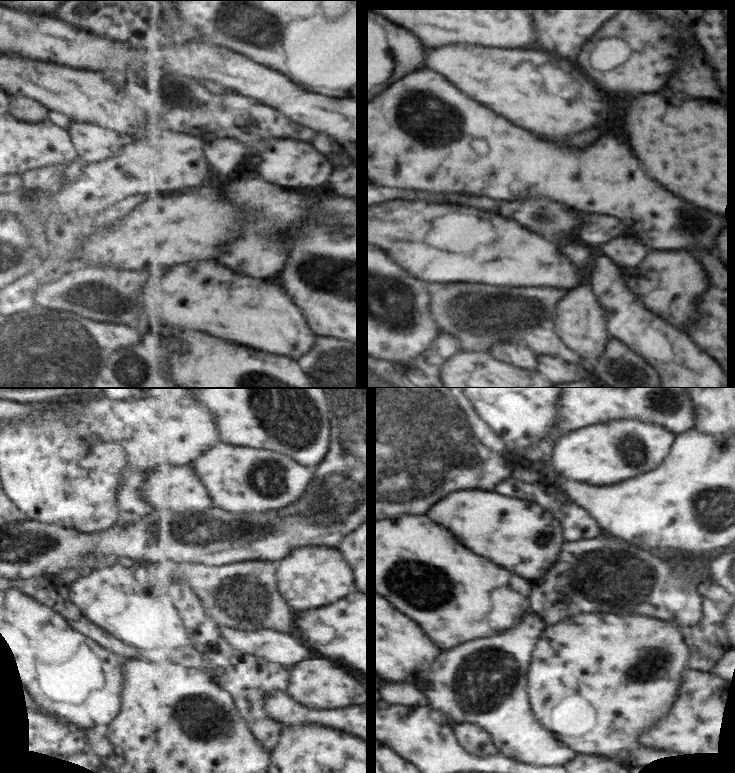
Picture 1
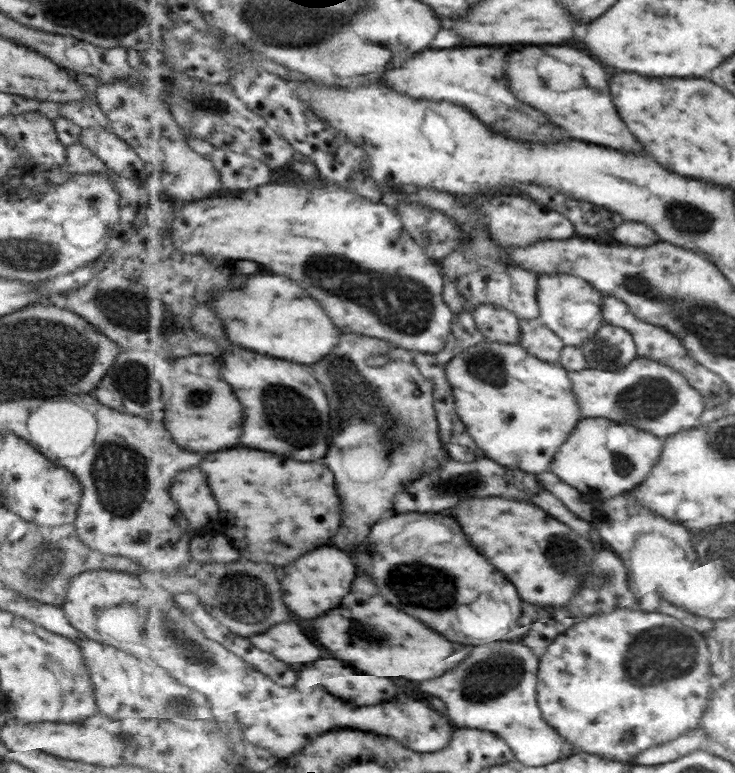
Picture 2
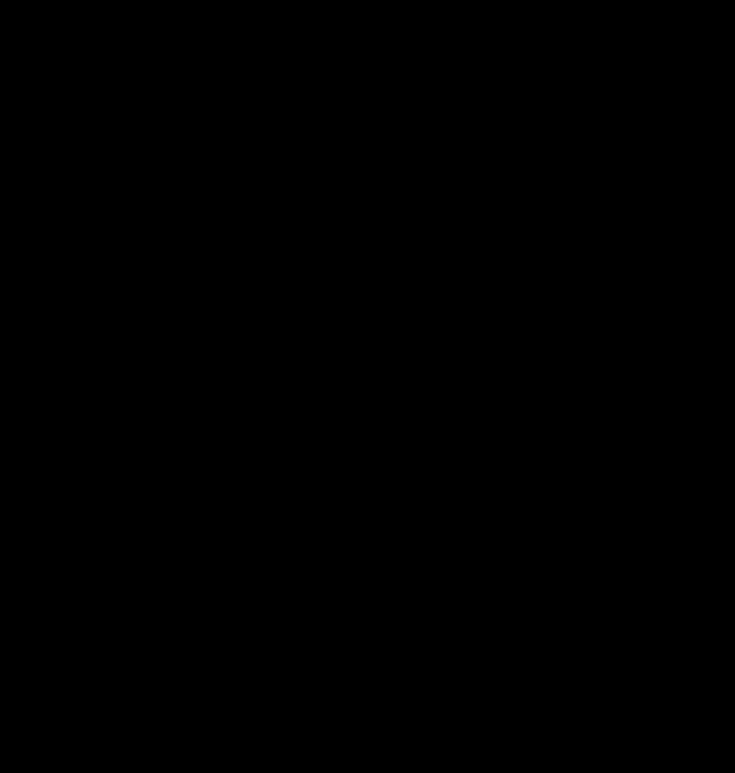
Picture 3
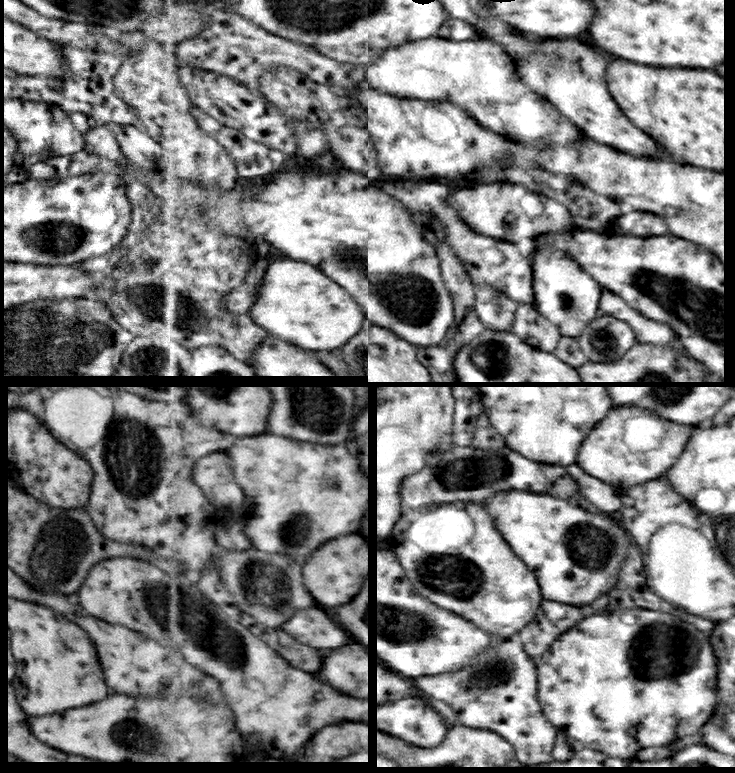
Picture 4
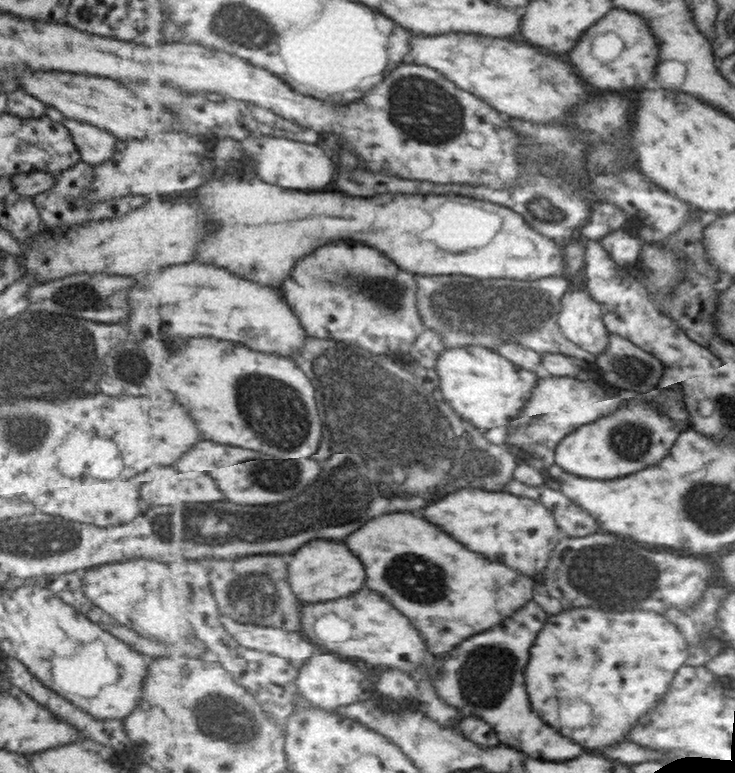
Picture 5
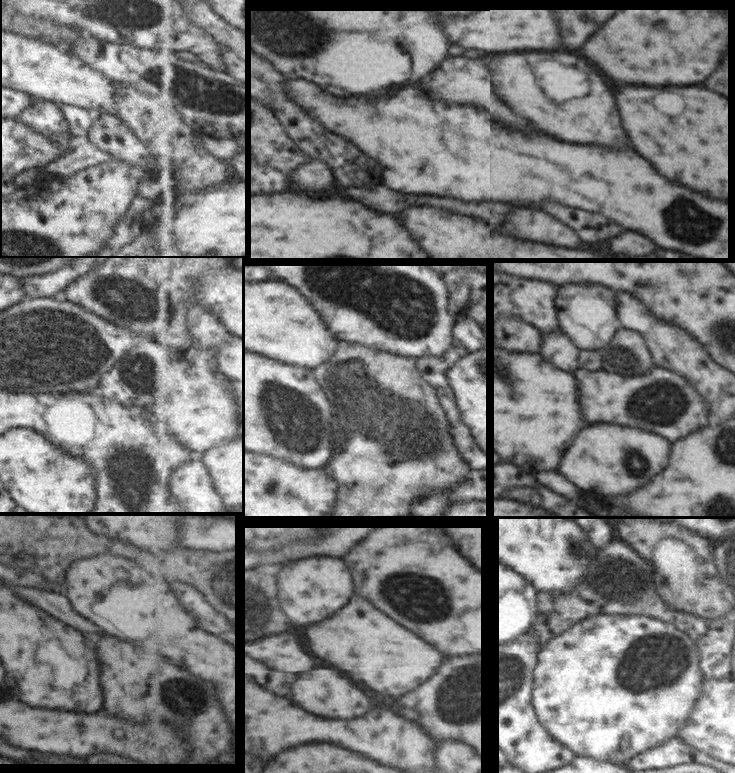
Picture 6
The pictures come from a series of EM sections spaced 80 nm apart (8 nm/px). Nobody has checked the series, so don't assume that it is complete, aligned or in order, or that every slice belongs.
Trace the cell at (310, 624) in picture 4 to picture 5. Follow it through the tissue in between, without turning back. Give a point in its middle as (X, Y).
(291, 645)

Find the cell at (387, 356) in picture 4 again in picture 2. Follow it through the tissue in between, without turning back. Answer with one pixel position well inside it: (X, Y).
(385, 433)

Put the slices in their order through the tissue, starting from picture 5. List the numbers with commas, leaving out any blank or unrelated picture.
5, 1, 6, 2, 4

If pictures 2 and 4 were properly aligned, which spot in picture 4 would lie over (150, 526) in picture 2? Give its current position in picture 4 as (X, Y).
(169, 511)

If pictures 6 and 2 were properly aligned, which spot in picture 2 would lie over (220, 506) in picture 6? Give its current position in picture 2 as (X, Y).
(213, 513)

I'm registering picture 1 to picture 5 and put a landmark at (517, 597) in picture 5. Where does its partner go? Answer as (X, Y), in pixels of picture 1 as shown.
(514, 601)

